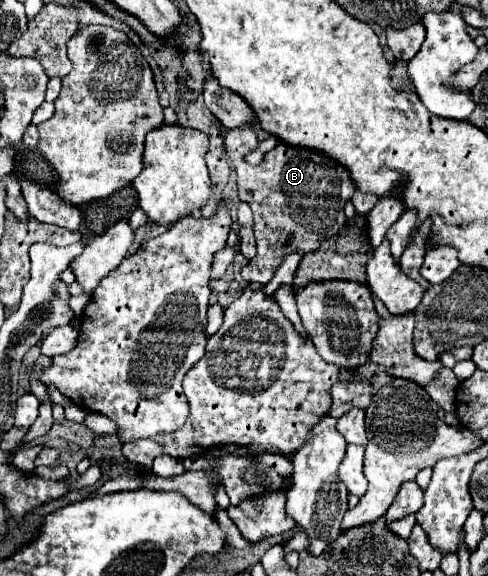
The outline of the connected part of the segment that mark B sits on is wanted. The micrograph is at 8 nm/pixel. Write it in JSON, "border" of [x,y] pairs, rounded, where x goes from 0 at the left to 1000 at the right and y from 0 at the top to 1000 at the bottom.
{"border":[[[516,215],[467,226],[463,264],[488,302],[488,340],[516,358],[520,406],[525,413],[561,413],[561,431],[529,431],[525,448],[492,469],[492,479],[508,493],[545,497],[586,441],[598,434],[639,438],[660,417],[697,403],[709,385],[705,351],[721,344],[730,326],[717,299],[660,264],[574,247],[561,257],[561,278],[537,278],[529,288],[516,288],[500,274],[525,257],[529,240]]]}

